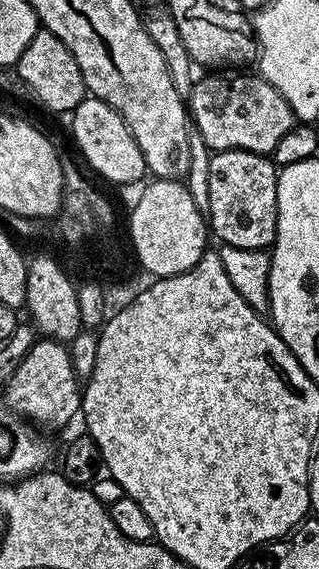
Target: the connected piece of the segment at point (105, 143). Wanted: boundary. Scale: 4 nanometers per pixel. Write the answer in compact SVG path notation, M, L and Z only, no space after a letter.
M86 96L71 111L72 118L73 138L77 141L82 156L89 161L89 166L95 173L102 174L107 181L115 182L115 184L142 181L146 177L143 152L139 152L139 144L135 136L107 103L100 102L98 98Z

